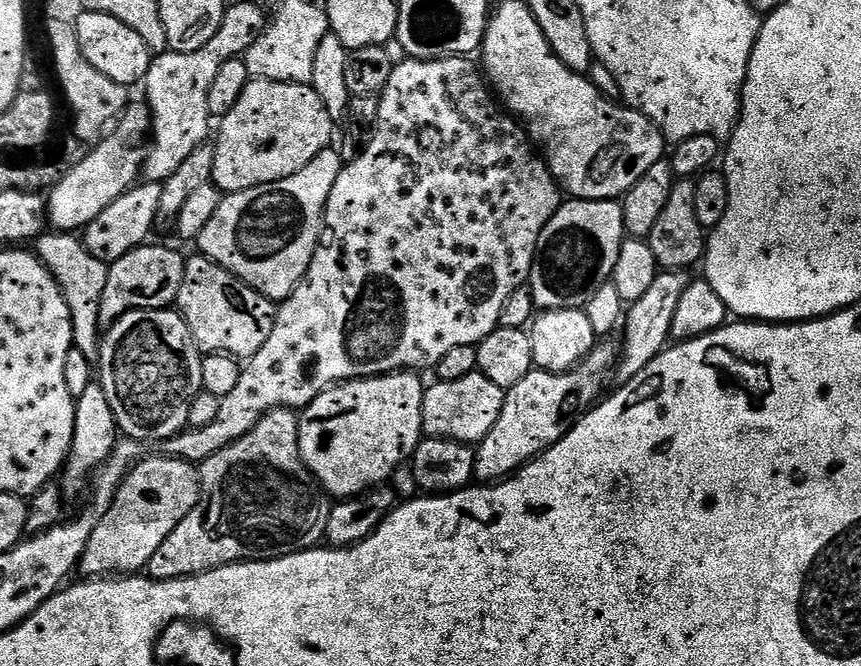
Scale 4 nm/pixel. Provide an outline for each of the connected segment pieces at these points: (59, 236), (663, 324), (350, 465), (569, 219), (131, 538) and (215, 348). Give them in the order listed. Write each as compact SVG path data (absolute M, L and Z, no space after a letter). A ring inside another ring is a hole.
M46 232L35 241L34 250L51 270L70 307L73 347L80 349L91 362L97 363L100 356L100 304L106 278L109 277L108 264L94 258L85 250L83 241L71 233Z
M661 271L654 278L650 290L646 290L646 294L642 294L642 298L631 301L627 305L626 315L622 321L622 333L624 332L622 355L619 357L618 367L614 372L617 381L633 380L635 376L642 374L642 370L646 370L646 366L650 366L650 362L654 362L654 358L659 352L663 352L665 348L669 347L672 335L671 324L674 322L682 294L686 293L689 283L690 276L687 271Z
M405 370L402 372L391 372L385 376L367 376L364 380L346 380L342 384L333 384L332 387L325 390L322 394L318 394L318 398L314 398L314 402L310 402L299 413L300 418L300 453L306 462L306 466L311 470L313 476L316 477L320 487L328 493L332 498L351 498L360 496L369 488L378 488L381 484L389 483L392 475L398 470L398 466L405 463L414 453L424 436L424 419L422 418L422 410L424 409L424 389L425 381L420 381L415 371Z
M568 198L561 203L559 210L550 218L550 222L546 222L546 226L540 231L538 238L538 246L536 247L536 257L532 263L532 273L528 275L527 287L532 289L532 297L536 303L537 309L549 312L550 310L562 310L563 308L584 308L590 302L590 298L594 298L594 294L598 294L598 290L602 290L604 284L609 283L614 274L614 266L618 266L618 254L620 247L624 244L626 233L624 231L624 209L616 200L578 200Z
M157 454L149 455L133 466L122 486L116 491L116 501L110 505L107 514L94 526L94 534L90 534L90 542L82 554L78 568L88 578L107 578L113 574L136 574L147 569L150 558L158 551L158 546L170 538L174 526L194 510L200 500L200 473L197 465L187 460L177 460L175 456Z
M195 255L187 257L175 307L187 322L201 353L225 352L237 358L251 358L258 354L258 350L266 346L270 330L274 330L277 305L207 256Z

